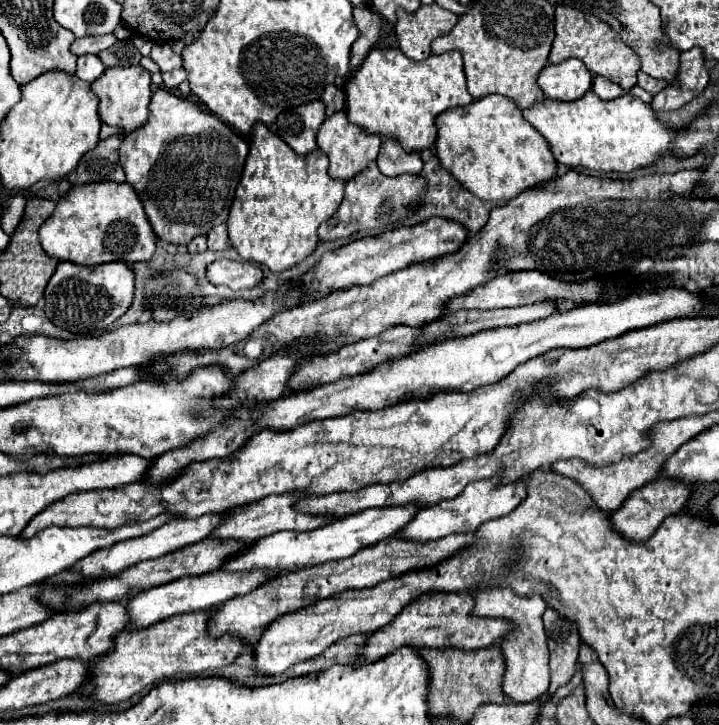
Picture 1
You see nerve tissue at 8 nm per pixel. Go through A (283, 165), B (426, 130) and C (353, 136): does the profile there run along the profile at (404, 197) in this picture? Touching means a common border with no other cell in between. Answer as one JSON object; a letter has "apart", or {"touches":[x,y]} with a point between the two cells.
{"A":{"touches":[332,214]},"B":"apart","C":{"touches":[359,172]}}

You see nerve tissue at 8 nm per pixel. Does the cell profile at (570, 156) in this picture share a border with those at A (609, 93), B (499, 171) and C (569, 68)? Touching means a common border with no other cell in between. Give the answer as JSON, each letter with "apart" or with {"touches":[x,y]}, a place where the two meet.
{"A":{"touches":[603,99]},"B":{"touches":[541,136]},"C":{"touches":[567,101]}}

